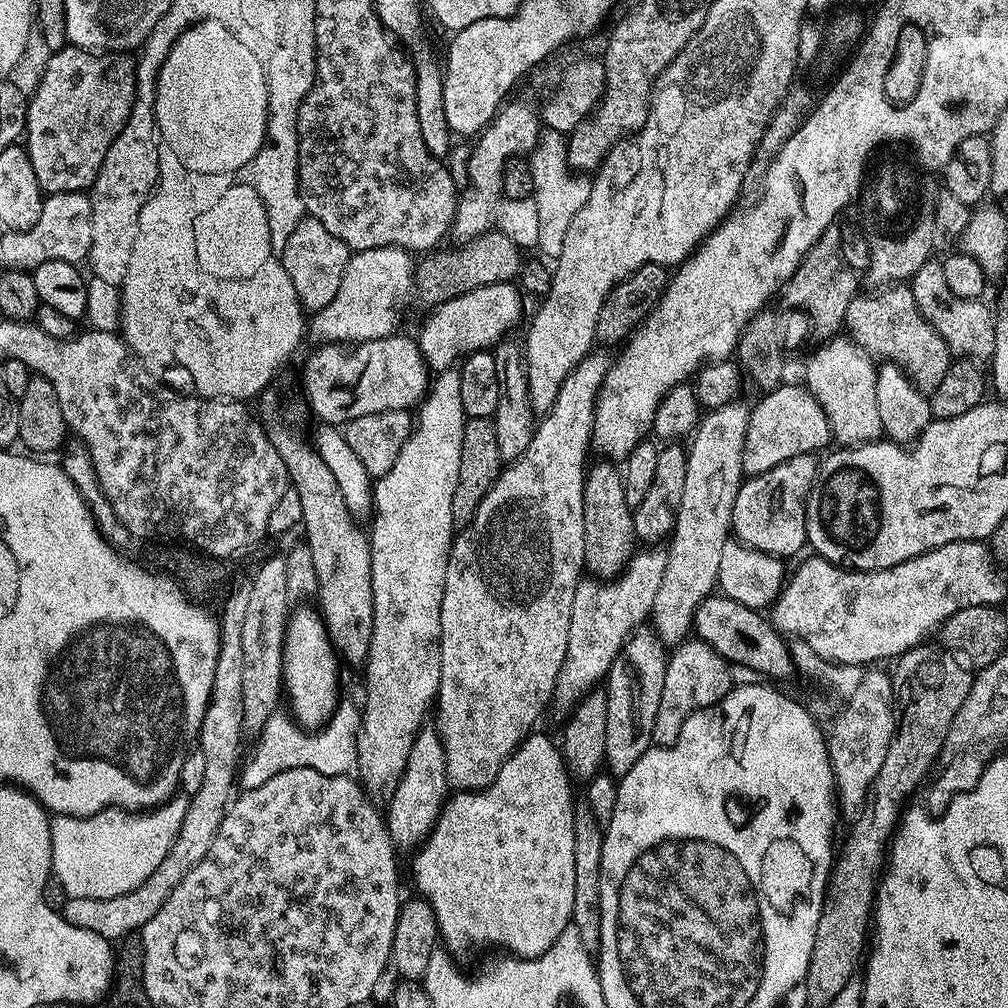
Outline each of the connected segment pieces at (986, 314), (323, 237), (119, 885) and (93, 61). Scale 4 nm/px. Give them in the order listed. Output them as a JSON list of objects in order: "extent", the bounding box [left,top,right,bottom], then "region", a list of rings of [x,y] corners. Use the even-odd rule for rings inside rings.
[{"extent":[910,258,996,362],"region":[[[936,258],[927,260],[914,273],[910,287],[914,294],[914,302],[918,302],[922,318],[926,318],[926,322],[930,322],[930,326],[934,326],[938,334],[942,334],[953,357],[977,362],[991,361],[996,341],[996,316],[984,305],[983,299],[958,298],[958,294],[953,294],[946,282],[942,263]]]},{"extent":[282,215,350,313],"region":[[[305,215],[304,220],[298,222],[294,234],[290,234],[290,242],[286,242],[284,247],[282,263],[286,274],[290,274],[290,282],[294,282],[294,290],[305,313],[318,313],[334,300],[338,286],[342,284],[349,255],[350,249],[313,216]]]},{"extent":[50,794,188,898],"region":[[[176,794],[165,804],[138,812],[103,808],[93,816],[53,815],[50,846],[55,883],[60,883],[68,898],[118,898],[118,894],[130,894],[158,870],[162,858],[174,846],[188,803],[183,795]]]},{"extent":[22,46,134,195],"region":[[[71,46],[55,49],[49,56],[36,93],[28,100],[22,140],[39,186],[47,195],[84,192],[97,180],[106,151],[132,113],[134,60],[128,54],[97,54]]]}]

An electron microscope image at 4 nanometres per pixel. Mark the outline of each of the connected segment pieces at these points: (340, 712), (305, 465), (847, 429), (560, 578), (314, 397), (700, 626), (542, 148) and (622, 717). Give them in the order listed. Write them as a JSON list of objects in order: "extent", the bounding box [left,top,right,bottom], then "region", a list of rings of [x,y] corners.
[{"extent":[238,698,361,789],"region":[[[347,698],[341,699],[337,703],[334,714],[329,718],[327,724],[322,728],[309,730],[301,728],[291,715],[273,714],[268,721],[264,723],[263,728],[258,733],[256,745],[252,748],[252,753],[247,753],[246,759],[243,761],[242,767],[238,772],[238,784],[241,789],[257,788],[262,786],[264,782],[270,782],[270,778],[274,778],[276,774],[282,774],[284,770],[291,768],[309,768],[316,770],[318,774],[326,774],[327,776],[352,776],[358,769],[358,734],[360,733],[360,713],[361,709],[356,708]]]},{"extent":[259,386,374,665],"region":[[[269,386],[260,393],[259,419],[262,421],[264,431],[268,433],[268,441],[278,450],[282,462],[288,471],[290,486],[298,492],[299,501],[302,502],[301,525],[304,530],[303,539],[310,550],[310,558],[314,562],[314,574],[316,575],[316,586],[314,595],[320,599],[318,611],[324,624],[328,627],[328,634],[332,637],[338,656],[345,665],[363,665],[368,659],[370,640],[372,634],[372,623],[374,622],[374,606],[372,605],[372,545],[367,531],[359,528],[357,517],[346,506],[346,498],[342,498],[342,490],[338,490],[338,478],[330,474],[330,468],[322,458],[316,455],[311,447],[308,448],[292,433],[292,424],[300,420],[299,399],[288,400],[288,396],[277,386]]]},{"extent":[803,334,884,446],"region":[[[837,334],[821,343],[804,368],[803,383],[829,418],[829,428],[840,446],[869,444],[884,436],[878,414],[877,361],[847,334]]]},{"extent":[435,350,614,792],"region":[[[593,350],[578,362],[578,366],[562,382],[558,390],[558,398],[554,398],[554,406],[539,417],[532,433],[530,446],[516,460],[511,461],[501,471],[499,478],[490,486],[486,498],[478,506],[474,518],[463,529],[464,532],[455,537],[450,550],[450,558],[446,566],[446,590],[442,594],[442,638],[440,639],[440,694],[435,727],[442,738],[442,746],[446,750],[446,778],[453,789],[461,792],[476,792],[479,788],[490,786],[494,778],[498,778],[498,770],[502,770],[513,750],[524,741],[524,737],[533,731],[540,711],[553,699],[556,691],[558,670],[562,670],[562,662],[566,658],[566,638],[570,638],[570,606],[574,606],[574,590],[579,586],[584,567],[584,531],[582,530],[582,498],[584,497],[584,459],[590,453],[592,423],[596,417],[596,397],[604,385],[608,369],[614,363],[613,357],[604,352]]]},{"extent":[303,334,430,426],"region":[[[393,334],[391,336],[387,336],[386,338],[378,338],[377,340],[371,340],[370,342],[362,342],[361,344],[357,344],[352,347],[344,347],[339,344],[326,344],[320,347],[317,347],[317,352],[313,354],[312,357],[309,358],[308,361],[304,364],[304,396],[303,399],[306,401],[308,399],[308,404],[310,407],[312,407],[312,412],[314,415],[317,416],[317,421],[319,421],[320,424],[335,424],[337,426],[343,425],[345,422],[353,420],[354,418],[362,418],[366,414],[378,414],[379,412],[389,412],[390,410],[402,410],[403,412],[408,412],[409,410],[415,409],[417,405],[419,405],[420,401],[424,399],[424,393],[428,390],[428,385],[430,383],[430,369],[427,364],[424,363],[424,356],[420,352],[420,345],[417,343],[415,339],[412,340],[408,336],[400,336],[401,334]]]},{"extent":[693,594,794,680],"region":[[[713,594],[699,604],[693,620],[693,631],[729,663],[737,667],[744,666],[751,673],[756,672],[764,675],[761,677],[775,680],[774,678],[786,678],[794,672],[791,647],[787,639],[761,611],[734,602],[726,595]]]},{"extent":[528,129,592,260],"region":[[[552,129],[543,131],[540,143],[528,158],[529,168],[532,172],[533,200],[538,213],[538,242],[537,251],[543,257],[555,260],[559,255],[556,253],[556,244],[562,244],[560,232],[566,232],[570,226],[570,219],[578,212],[589,198],[592,183],[583,175],[572,174],[567,160],[567,141],[565,137]]]},{"extent":[604,626,668,778],"region":[[[641,626],[629,636],[608,671],[604,762],[607,771],[617,778],[625,776],[630,766],[634,766],[634,762],[638,762],[638,758],[653,747],[654,718],[658,714],[658,702],[662,702],[662,682],[666,682],[668,658],[666,645],[655,631],[651,627]]]}]

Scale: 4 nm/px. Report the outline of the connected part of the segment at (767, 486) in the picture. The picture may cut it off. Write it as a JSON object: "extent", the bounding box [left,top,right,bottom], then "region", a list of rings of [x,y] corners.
{"extent":[732,454,818,557],"region":[[[798,454],[759,476],[749,475],[734,498],[732,532],[735,539],[747,548],[765,552],[771,556],[799,557],[808,544],[806,510],[812,483],[816,481],[818,460],[815,455]]]}

